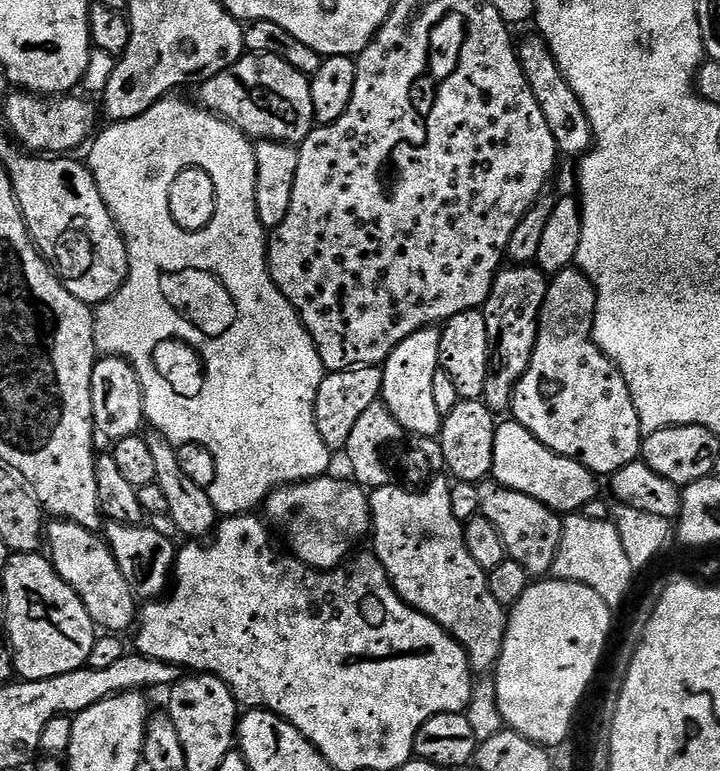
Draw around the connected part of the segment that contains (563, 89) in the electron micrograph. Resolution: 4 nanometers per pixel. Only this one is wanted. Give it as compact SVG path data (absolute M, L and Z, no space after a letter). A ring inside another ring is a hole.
M539 34L524 36L521 40L519 37L516 56L526 74L526 82L530 90L534 90L534 98L538 98L542 118L546 118L546 126L550 126L550 134L554 134L559 155L573 156L573 158L585 156L592 148L590 118L586 118L586 110L582 110L582 102L578 102L578 94L570 90L562 70L558 70L556 59L552 57L544 37Z

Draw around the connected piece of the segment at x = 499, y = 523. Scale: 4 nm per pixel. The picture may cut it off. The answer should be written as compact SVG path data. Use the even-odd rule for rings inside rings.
M491 478L479 485L478 502L480 515L490 518L494 530L498 530L498 538L502 538L507 559L518 562L518 566L522 566L529 577L547 577L552 571L558 546L562 542L563 519L542 506L538 498L530 498L530 494L518 494L518 490L510 490Z

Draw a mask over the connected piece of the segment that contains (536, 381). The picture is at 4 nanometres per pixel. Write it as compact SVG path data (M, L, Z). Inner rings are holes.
M573 266L551 277L546 302L542 302L540 307L536 349L526 374L518 382L510 412L519 424L534 434L534 438L538 438L538 442L566 458L578 461L597 477L608 478L641 455L642 433L638 410L634 410L626 378L622 378L614 361L592 341L595 309L596 288L586 273Z

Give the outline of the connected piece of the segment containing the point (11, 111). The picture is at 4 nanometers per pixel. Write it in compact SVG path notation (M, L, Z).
M12 90L9 91L7 100L3 101L2 108L4 120L8 123L7 131L14 137L17 145L23 146L32 154L75 153L72 151L79 144L87 145L97 131L97 105L95 108L90 101L79 100L76 94L65 94L49 99L47 96L37 96L34 92Z

